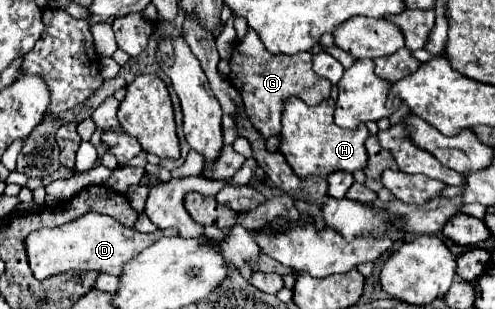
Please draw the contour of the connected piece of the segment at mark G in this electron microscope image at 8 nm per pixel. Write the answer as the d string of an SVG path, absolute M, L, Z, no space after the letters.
M247 29L245 37L237 41L229 65L229 81L233 83L233 87L239 89L243 97L245 115L249 117L253 127L257 127L263 133L265 139L281 133L281 113L287 99L301 97L305 103L321 103L329 99L331 93L332 84L313 71L311 53L273 55L265 49L265 45L261 45L261 39L257 37L257 33L253 33L253 29Z

